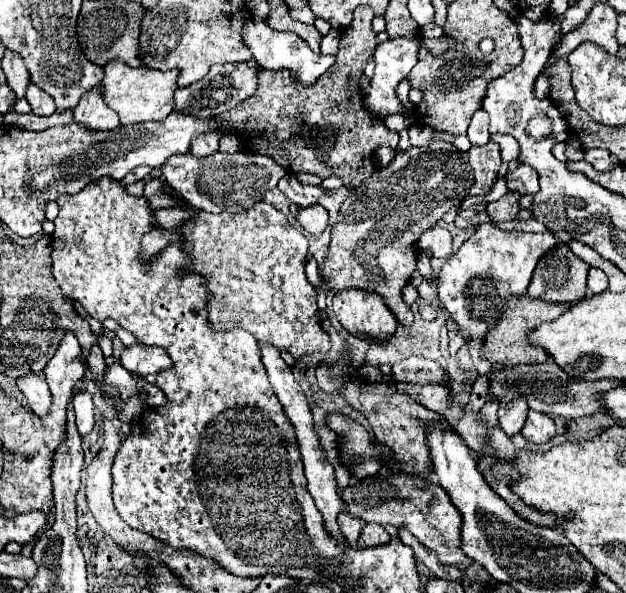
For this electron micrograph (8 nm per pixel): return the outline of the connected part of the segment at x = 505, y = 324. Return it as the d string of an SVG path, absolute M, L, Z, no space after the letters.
M529 295L509 297L505 303L503 319L497 323L495 329L491 329L483 343L483 355L499 365L521 365L521 363L547 363L551 361L551 355L543 351L541 347L535 347L527 341L527 335L539 327L545 321L557 319L563 311L567 311L575 303L563 303L563 307L555 307L555 303L543 303L541 299L531 299Z

